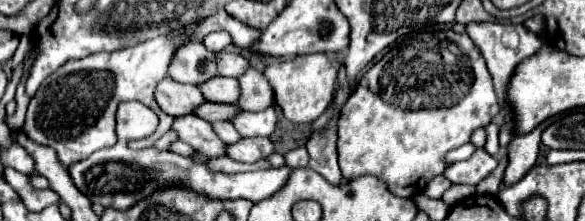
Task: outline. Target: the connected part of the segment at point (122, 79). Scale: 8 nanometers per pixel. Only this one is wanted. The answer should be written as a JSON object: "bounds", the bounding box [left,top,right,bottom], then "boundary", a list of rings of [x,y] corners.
{"bounds":[22,28,188,166],"boundary":[[[182,28],[174,38],[158,36],[154,40],[146,40],[124,50],[96,52],[80,60],[68,60],[40,84],[38,92],[28,104],[26,122],[22,126],[24,134],[32,142],[54,148],[58,160],[64,166],[68,166],[88,158],[92,152],[100,148],[114,146],[118,142],[114,120],[118,104],[124,100],[138,100],[158,114],[160,124],[152,136],[144,140],[130,140],[128,146],[130,148],[152,146],[162,134],[170,130],[172,124],[172,116],[162,112],[162,108],[154,100],[154,86],[160,78],[166,76],[166,68],[176,46],[180,48],[186,42],[188,28]]]}

